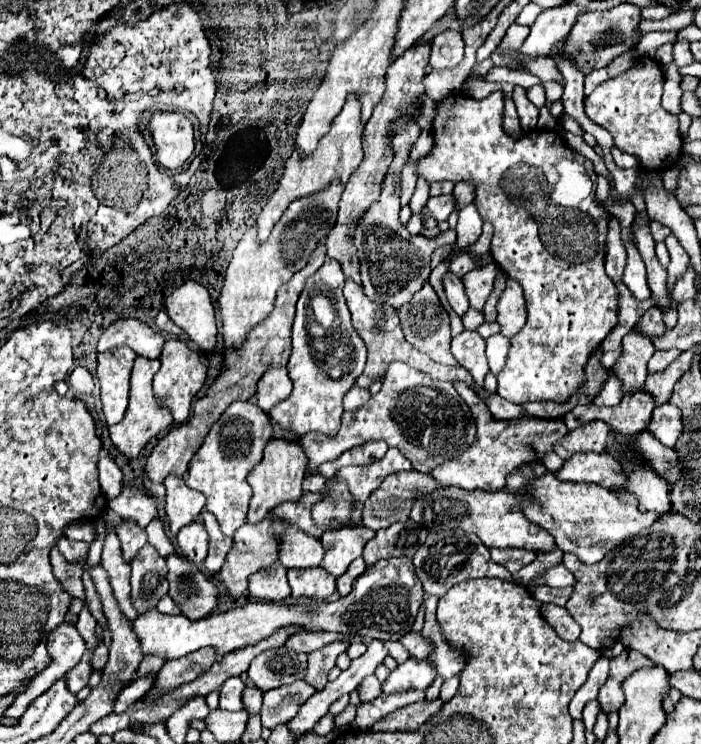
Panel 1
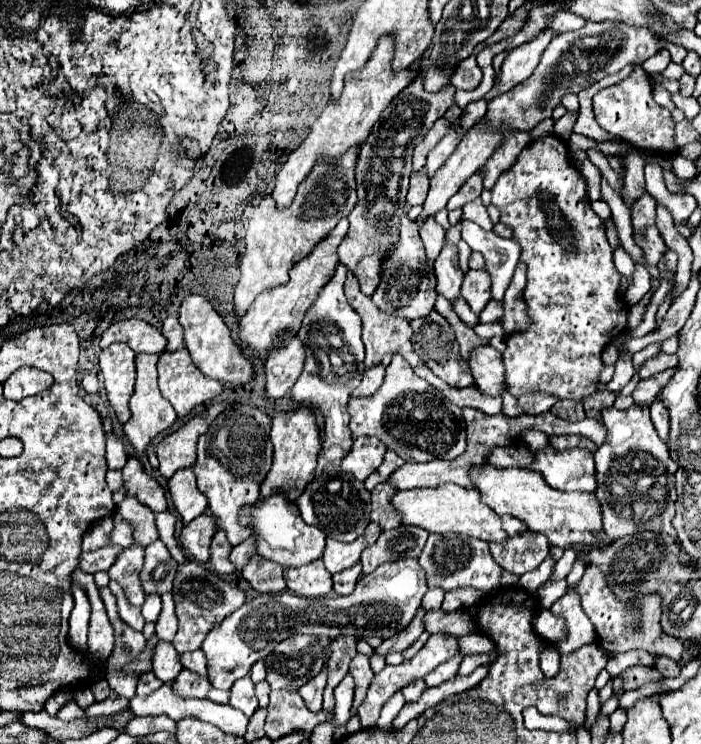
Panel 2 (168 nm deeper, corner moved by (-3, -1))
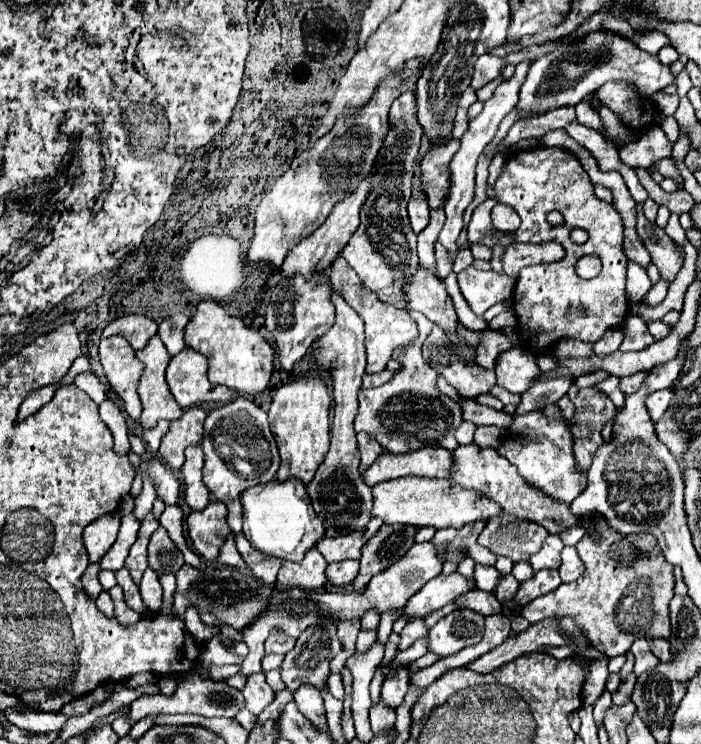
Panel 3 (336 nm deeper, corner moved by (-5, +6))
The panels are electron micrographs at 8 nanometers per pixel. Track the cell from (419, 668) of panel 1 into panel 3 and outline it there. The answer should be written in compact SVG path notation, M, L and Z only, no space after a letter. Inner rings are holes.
M455 610L429 630L429 650L441 656L451 656L481 642L483 630L485 616L473 610Z

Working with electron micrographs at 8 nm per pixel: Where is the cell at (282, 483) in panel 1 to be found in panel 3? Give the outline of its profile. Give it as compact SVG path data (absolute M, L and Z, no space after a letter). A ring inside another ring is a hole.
M315 374L299 376L277 390L269 408L271 432L275 436L281 454L277 480L287 480L291 476L301 478L305 484L313 480L319 464L323 462L329 450L329 408L331 408L331 398L327 386Z

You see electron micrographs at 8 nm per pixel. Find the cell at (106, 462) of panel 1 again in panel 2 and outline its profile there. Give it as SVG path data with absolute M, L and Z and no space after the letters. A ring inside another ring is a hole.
M109 435L107 437L107 465L109 469L123 469L123 465L127 463L127 455L125 455L125 447L123 443Z

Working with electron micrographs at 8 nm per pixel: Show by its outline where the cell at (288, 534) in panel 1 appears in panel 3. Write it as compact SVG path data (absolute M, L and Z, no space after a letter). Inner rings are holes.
M289 478L285 482L271 480L269 484L247 488L241 494L241 504L245 538L253 544L253 548L269 556L291 562L303 560L305 552L325 536L323 522L313 512L311 500L305 490L305 482L301 482L299 478Z

